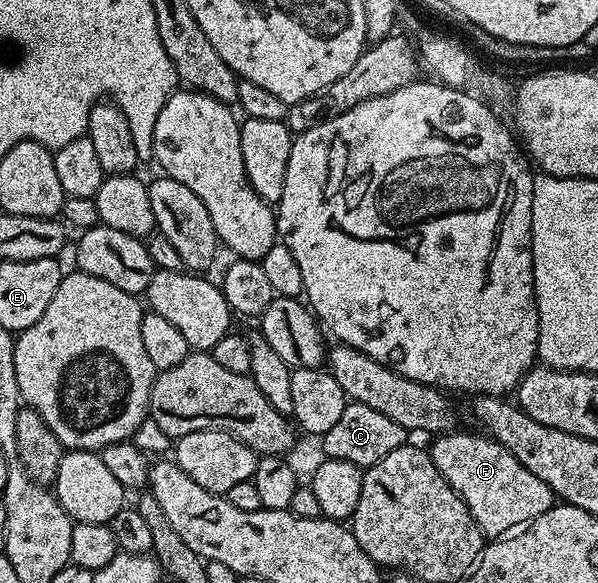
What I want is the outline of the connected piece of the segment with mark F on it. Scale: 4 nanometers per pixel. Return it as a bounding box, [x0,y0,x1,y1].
[428,431,555,539]

